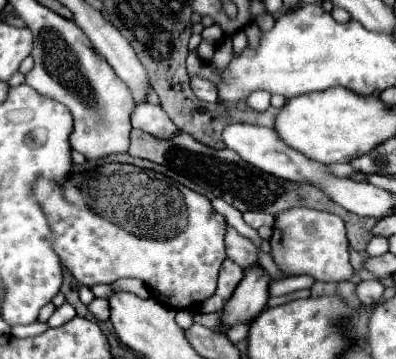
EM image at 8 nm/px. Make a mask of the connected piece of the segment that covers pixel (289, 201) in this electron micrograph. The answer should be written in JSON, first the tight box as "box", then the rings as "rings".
{"box":[129,130,377,252],"rings":[[[131,130],[129,154],[135,156],[135,158],[145,158],[145,160],[151,160],[151,162],[157,162],[157,164],[165,164],[169,168],[177,168],[179,174],[183,174],[185,178],[203,186],[213,196],[223,198],[225,202],[229,202],[231,206],[235,206],[241,212],[267,210],[269,214],[277,216],[281,210],[307,206],[307,208],[319,208],[319,210],[327,210],[331,214],[337,214],[337,216],[343,218],[343,222],[347,226],[349,244],[359,252],[365,250],[367,242],[371,240],[371,228],[377,224],[377,220],[355,216],[355,214],[347,212],[345,208],[337,206],[335,202],[327,200],[327,196],[323,196],[323,192],[319,192],[319,188],[315,188],[313,184],[307,184],[307,182],[295,184],[295,182],[279,180],[279,178],[275,178],[271,174],[265,174],[259,168],[247,164],[245,160],[239,160],[239,156],[235,156],[233,150],[207,148],[205,144],[199,144],[195,138],[187,136],[185,132],[177,132],[177,136],[173,136],[169,140],[159,140],[155,136],[147,134],[147,132]]]}

